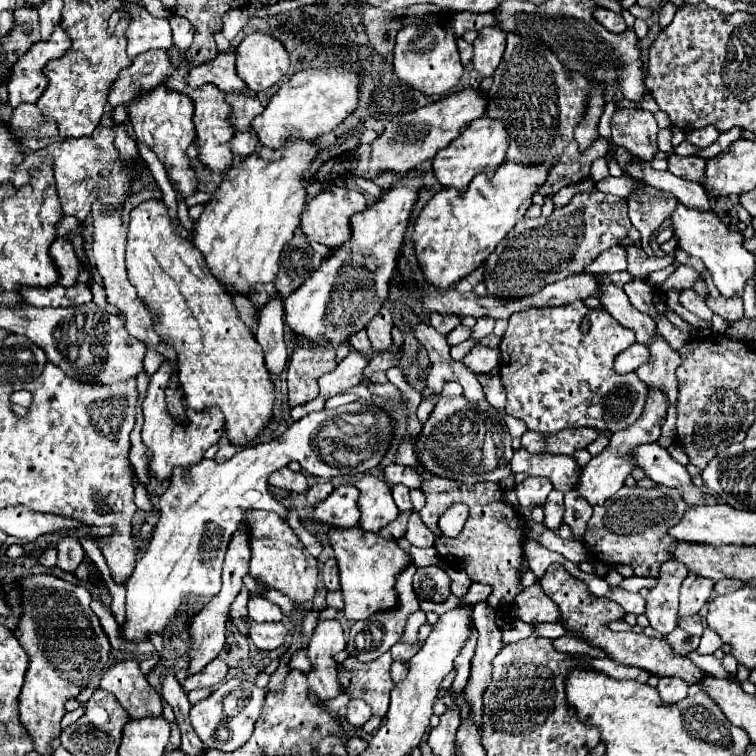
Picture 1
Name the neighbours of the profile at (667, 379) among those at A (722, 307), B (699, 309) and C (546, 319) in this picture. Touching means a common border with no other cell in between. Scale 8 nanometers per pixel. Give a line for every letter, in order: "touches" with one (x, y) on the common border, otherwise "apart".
A: apart
B: apart
C: touches (641, 380)

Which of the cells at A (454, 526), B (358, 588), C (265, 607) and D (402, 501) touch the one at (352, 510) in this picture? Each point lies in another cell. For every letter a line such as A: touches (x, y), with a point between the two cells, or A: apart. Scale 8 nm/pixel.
A: apart
B: touches (344, 527)
C: apart
D: apart

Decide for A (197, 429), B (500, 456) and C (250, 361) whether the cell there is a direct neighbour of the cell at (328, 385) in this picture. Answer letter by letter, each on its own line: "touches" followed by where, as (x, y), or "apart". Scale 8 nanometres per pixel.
A: apart
B: apart
C: apart

